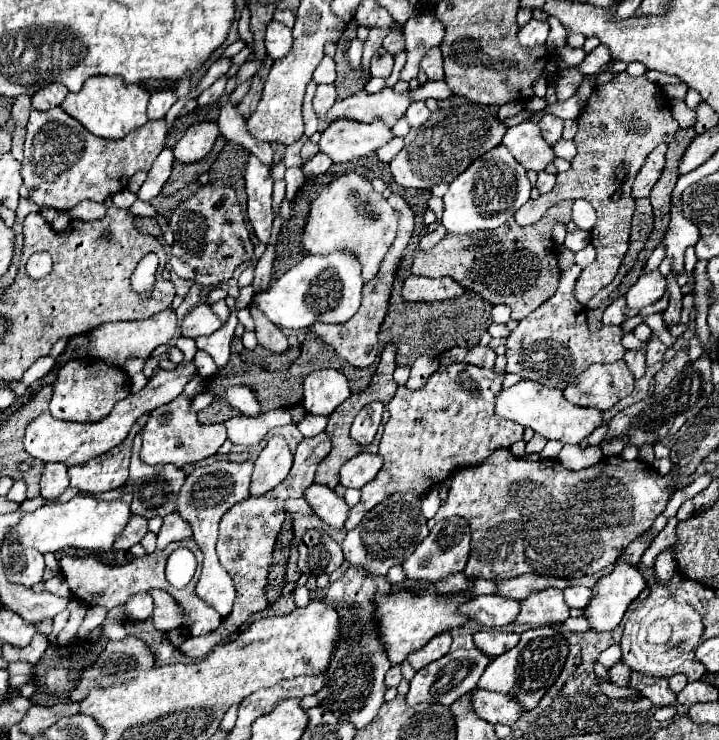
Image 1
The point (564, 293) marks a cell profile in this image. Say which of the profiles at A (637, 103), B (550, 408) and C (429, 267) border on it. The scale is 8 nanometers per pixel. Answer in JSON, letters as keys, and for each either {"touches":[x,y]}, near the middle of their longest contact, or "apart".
{"A":{"touches":[574,292]},"B":{"touches":[542,384]},"C":{"touches":[543,301]}}

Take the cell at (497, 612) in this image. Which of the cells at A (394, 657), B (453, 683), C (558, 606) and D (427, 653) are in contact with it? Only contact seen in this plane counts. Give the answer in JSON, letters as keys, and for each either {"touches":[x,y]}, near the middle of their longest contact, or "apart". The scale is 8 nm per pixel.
{"A":{"touches":[462,612]},"B":"apart","C":{"touches":[518,612]},"D":"apart"}

